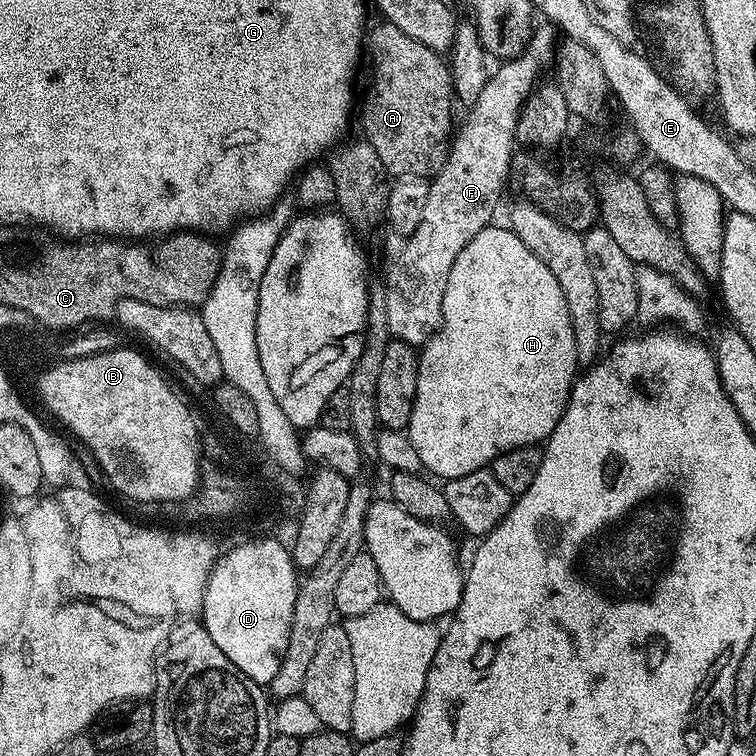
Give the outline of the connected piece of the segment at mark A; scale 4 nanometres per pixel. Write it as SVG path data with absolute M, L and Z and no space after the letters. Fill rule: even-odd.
M397 26L392 28L392 44L396 44L396 48L392 48L396 56L392 56L392 60L384 56L384 60L380 60L380 68L370 68L368 89L364 92L364 109L360 112L360 120L364 123L362 136L370 142L370 146L374 146L374 150L378 150L378 158L382 158L382 166L389 177L418 175L432 178L448 156L450 133L453 131L454 91L450 64L441 53L410 38Z

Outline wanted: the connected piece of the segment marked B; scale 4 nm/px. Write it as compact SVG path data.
M123 346L114 349L112 352L98 353L90 357L78 357L77 360L63 359L53 363L48 369L50 369L49 372L40 380L40 396L44 399L45 406L81 440L79 443L83 447L93 452L94 458L100 464L101 473L106 477L106 480L108 476L109 482L122 495L129 496L130 499L137 500L140 504L168 504L171 500L184 502L197 493L198 485L202 480L202 475L200 476L200 473L202 473L200 465L200 445L202 441L196 437L197 431L192 430L191 410L184 400L183 402L180 401L179 394L160 377L159 370L142 353L135 352L130 346Z

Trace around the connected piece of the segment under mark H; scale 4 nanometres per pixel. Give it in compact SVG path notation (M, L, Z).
M489 226L482 229L466 244L462 252L458 254L458 258L454 259L454 264L450 268L449 282L446 284L448 295L442 298L440 326L435 331L434 338L428 340L419 353L418 386L406 433L412 439L415 449L418 450L423 471L433 477L441 476L436 478L444 482L462 478L466 474L474 474L479 468L488 468L492 461L515 448L531 448L547 441L549 434L554 430L554 426L558 426L566 410L568 395L572 392L573 383L578 375L574 326L558 278L524 245L522 238L518 238L511 227L503 227Z

